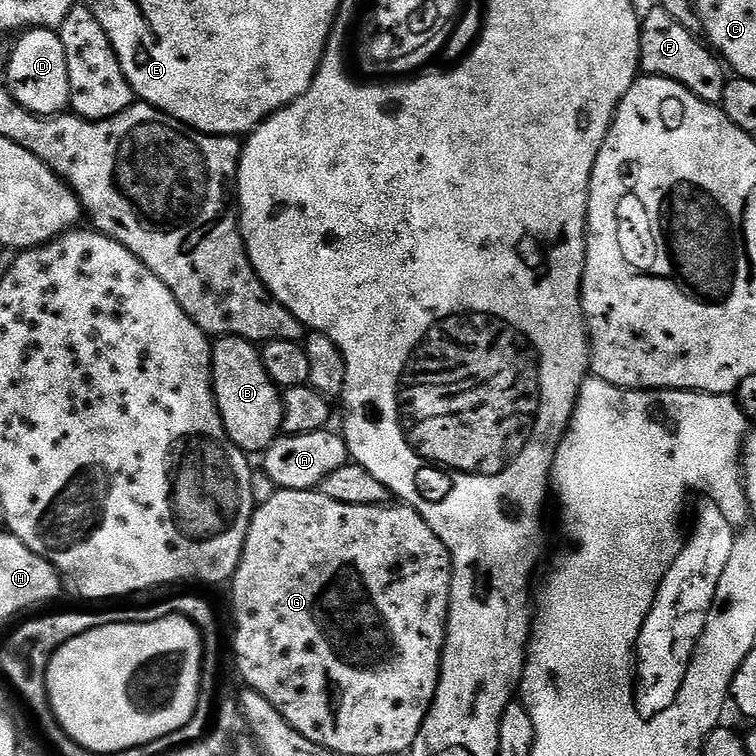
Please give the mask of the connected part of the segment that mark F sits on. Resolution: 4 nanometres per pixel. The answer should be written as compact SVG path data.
M653 6L648 13L645 11L640 21L640 72L645 76L670 78L674 82L686 86L686 90L693 92L702 102L711 104L720 103L722 90L729 81L729 77L724 76L726 68L721 57L701 37L690 34L681 23L675 21L664 8L659 6Z

